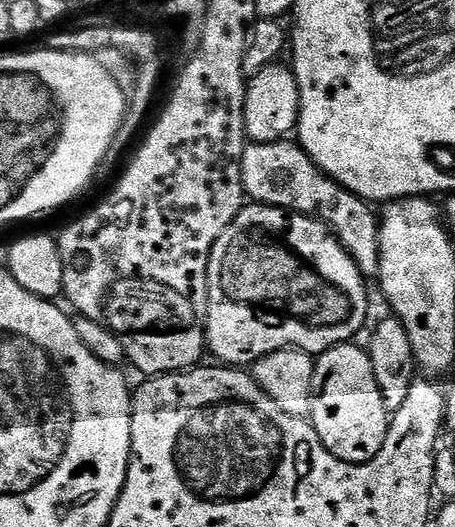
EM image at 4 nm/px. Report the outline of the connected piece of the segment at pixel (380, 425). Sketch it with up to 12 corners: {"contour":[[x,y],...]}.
{"contour":[[364,347],[316,357],[307,419],[342,464],[373,460],[391,414]]}

